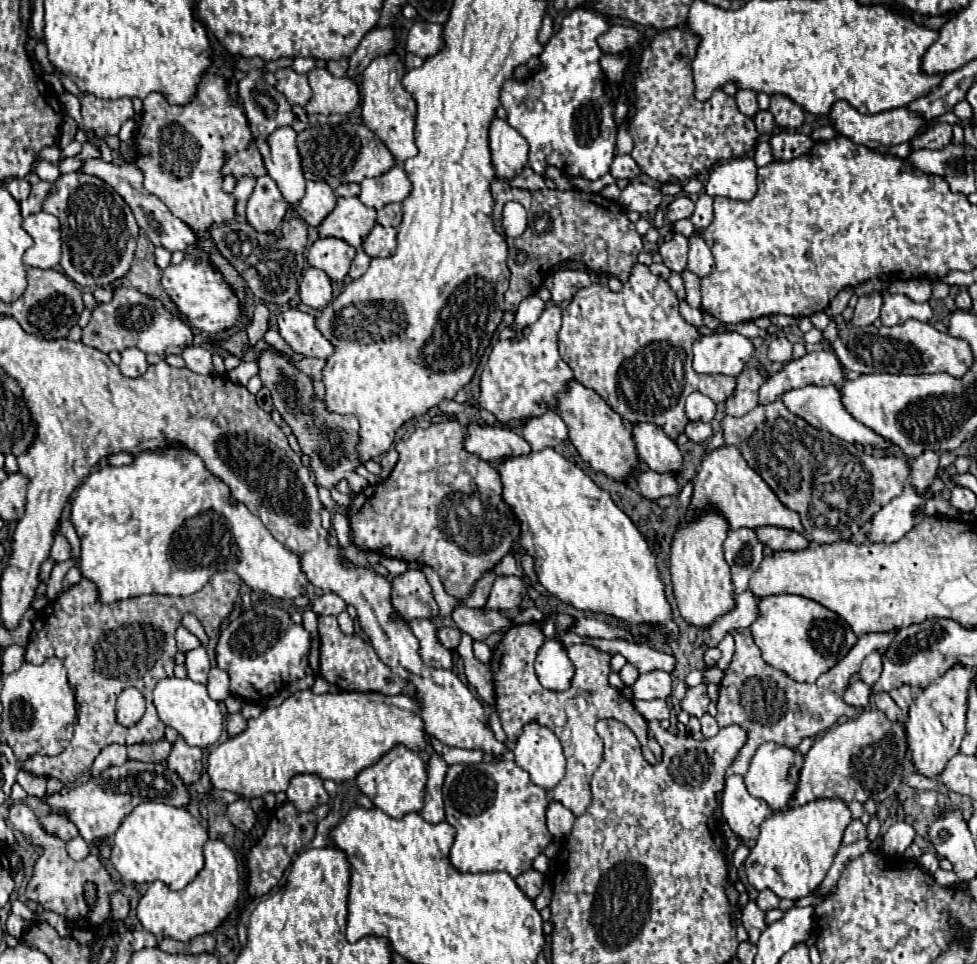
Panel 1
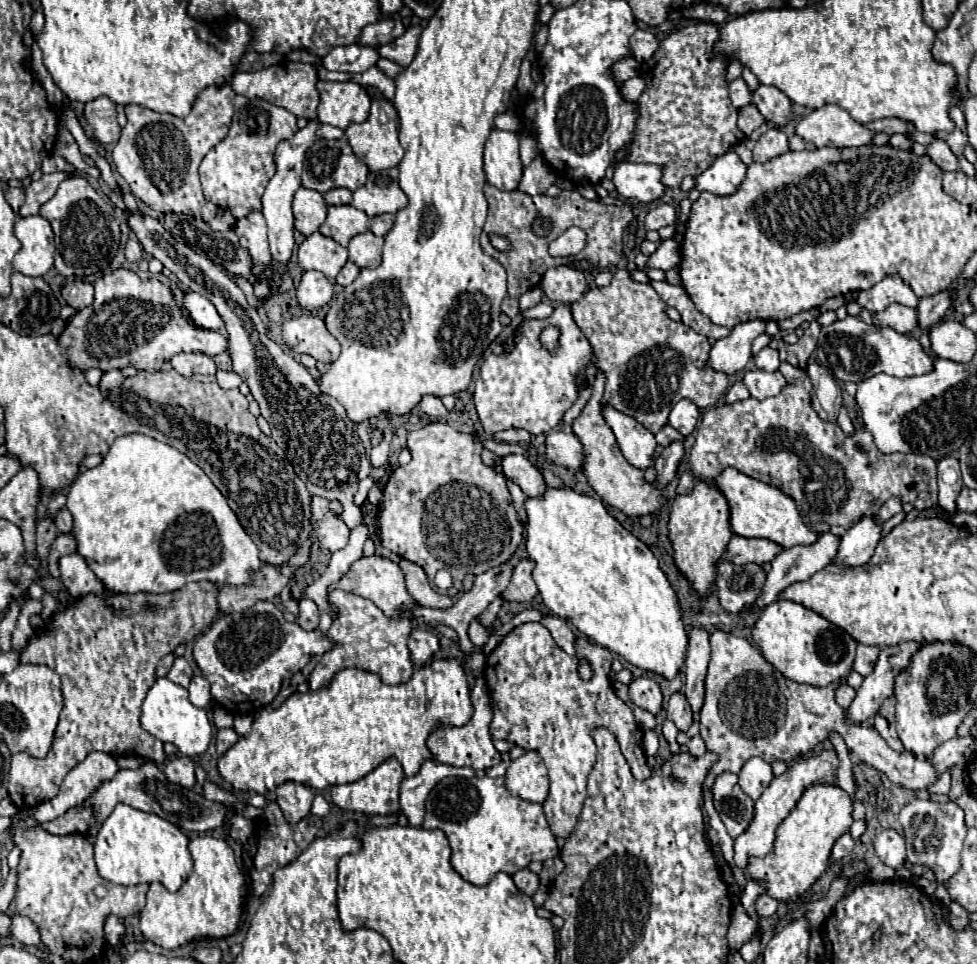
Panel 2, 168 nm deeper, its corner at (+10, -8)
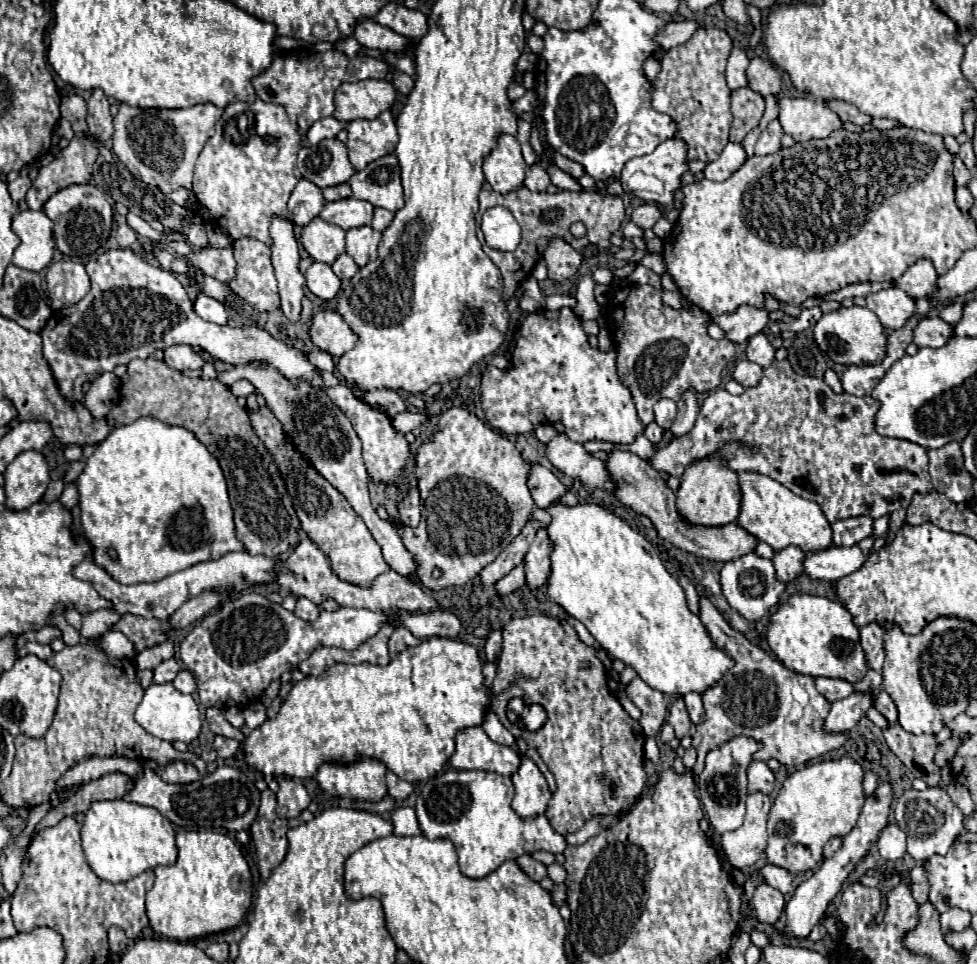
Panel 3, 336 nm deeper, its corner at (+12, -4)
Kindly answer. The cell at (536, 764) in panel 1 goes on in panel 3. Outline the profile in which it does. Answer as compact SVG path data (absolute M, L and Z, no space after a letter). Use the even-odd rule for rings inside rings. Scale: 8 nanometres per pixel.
M520 764L520 768L512 774L512 782L516 788L512 808L520 818L540 816L546 812L552 794L544 774L538 768L526 768Z

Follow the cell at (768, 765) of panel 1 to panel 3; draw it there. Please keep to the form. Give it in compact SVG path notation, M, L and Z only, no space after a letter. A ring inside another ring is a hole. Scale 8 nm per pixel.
M752 762L748 768L748 794L762 792L770 794L774 790L774 774L766 762Z

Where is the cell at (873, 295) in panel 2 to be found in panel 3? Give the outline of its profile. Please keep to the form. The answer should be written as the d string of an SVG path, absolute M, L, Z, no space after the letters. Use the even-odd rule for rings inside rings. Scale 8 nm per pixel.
M918 260L896 280L896 286L902 288L910 298L918 300L936 294L936 280L938 272L932 260Z

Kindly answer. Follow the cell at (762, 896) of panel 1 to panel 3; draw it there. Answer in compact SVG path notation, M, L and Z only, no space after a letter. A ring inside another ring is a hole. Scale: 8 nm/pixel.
M762 882L752 896L752 916L762 924L774 924L784 912L784 904L784 894Z

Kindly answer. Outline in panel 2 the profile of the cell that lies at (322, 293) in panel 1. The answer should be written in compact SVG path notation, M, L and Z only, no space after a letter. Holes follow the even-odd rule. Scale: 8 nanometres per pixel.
M304 272L296 290L296 298L304 310L322 308L332 300L332 282L320 272Z

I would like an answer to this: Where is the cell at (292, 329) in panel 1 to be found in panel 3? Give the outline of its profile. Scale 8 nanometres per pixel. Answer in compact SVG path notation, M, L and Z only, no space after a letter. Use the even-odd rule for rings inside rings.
M336 310L314 312L310 324L310 338L314 346L328 352L332 358L340 358L344 352L352 350L358 336L348 328L346 320Z

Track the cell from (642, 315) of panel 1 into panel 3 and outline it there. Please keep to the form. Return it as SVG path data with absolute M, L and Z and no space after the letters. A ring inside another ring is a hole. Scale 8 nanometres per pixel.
M626 286L618 290L608 304L610 324L612 324L612 338L614 348L618 350L618 374L626 386L630 386L638 416L642 424L650 424L654 420L652 406L660 398L680 400L680 394L694 386L698 394L714 390L720 384L720 372L730 362L730 358L736 354L736 344L730 340L714 340L706 332L708 324L708 312L702 312L698 306L688 306L674 310L662 302L660 298L662 290L656 290L654 286Z

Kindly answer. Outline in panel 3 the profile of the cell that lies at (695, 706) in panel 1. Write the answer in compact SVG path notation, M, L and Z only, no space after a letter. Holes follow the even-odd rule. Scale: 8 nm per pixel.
M678 698L672 706L670 706L670 712L668 712L668 722L672 724L674 732L676 732L676 738L684 738L690 730L690 718L688 718L688 712L686 712L686 706L684 706L684 700Z

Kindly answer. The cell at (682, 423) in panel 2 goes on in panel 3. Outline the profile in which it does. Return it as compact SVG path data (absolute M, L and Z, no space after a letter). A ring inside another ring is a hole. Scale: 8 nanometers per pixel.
M662 398L654 404L654 416L656 416L656 424L664 430L670 428L670 424L676 418L676 402L670 398Z

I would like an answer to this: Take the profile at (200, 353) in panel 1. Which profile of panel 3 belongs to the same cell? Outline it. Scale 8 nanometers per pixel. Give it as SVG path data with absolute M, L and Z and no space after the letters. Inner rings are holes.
M176 344L172 348L164 350L164 362L174 370L200 370L204 366L204 360L184 344Z

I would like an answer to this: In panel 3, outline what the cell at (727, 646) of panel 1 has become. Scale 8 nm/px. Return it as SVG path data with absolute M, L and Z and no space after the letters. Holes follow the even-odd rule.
M748 552L736 560L726 562L720 572L720 584L728 604L750 622L764 618L770 612L770 608L774 608L780 602L780 596L786 590L786 582L776 578L772 560L760 558L756 552Z

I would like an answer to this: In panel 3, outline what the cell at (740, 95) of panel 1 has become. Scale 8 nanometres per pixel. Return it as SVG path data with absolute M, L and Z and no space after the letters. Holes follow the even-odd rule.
M734 46L730 56L728 56L728 64L726 64L726 82L728 82L728 88L730 90L736 90L736 88L742 88L748 84L746 80L746 68L748 68L748 54L742 46Z

